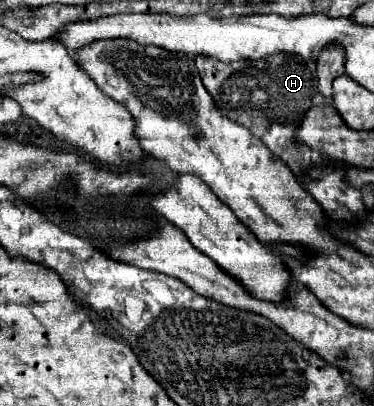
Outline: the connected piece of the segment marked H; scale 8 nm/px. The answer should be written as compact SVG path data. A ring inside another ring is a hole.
M195 56L195 66L217 108L229 120L243 124L261 140L273 124L283 126L283 136L293 138L313 96L319 92L315 60L303 60L301 56L265 56L263 60L235 60L231 64L223 64L211 56ZM257 94L265 94L265 98Z

